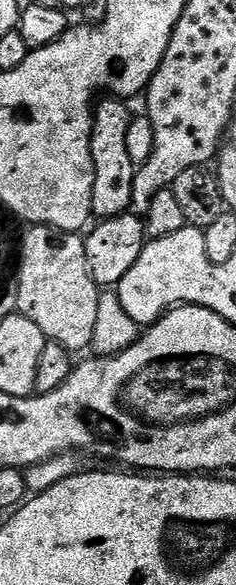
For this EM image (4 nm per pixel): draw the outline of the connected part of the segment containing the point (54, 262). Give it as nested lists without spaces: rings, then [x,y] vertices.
[[[32,225],[27,230],[20,247],[16,310],[42,329],[47,342],[62,345],[73,353],[87,352],[92,346],[102,291],[90,277],[84,240],[79,234],[58,231],[55,227]]]

